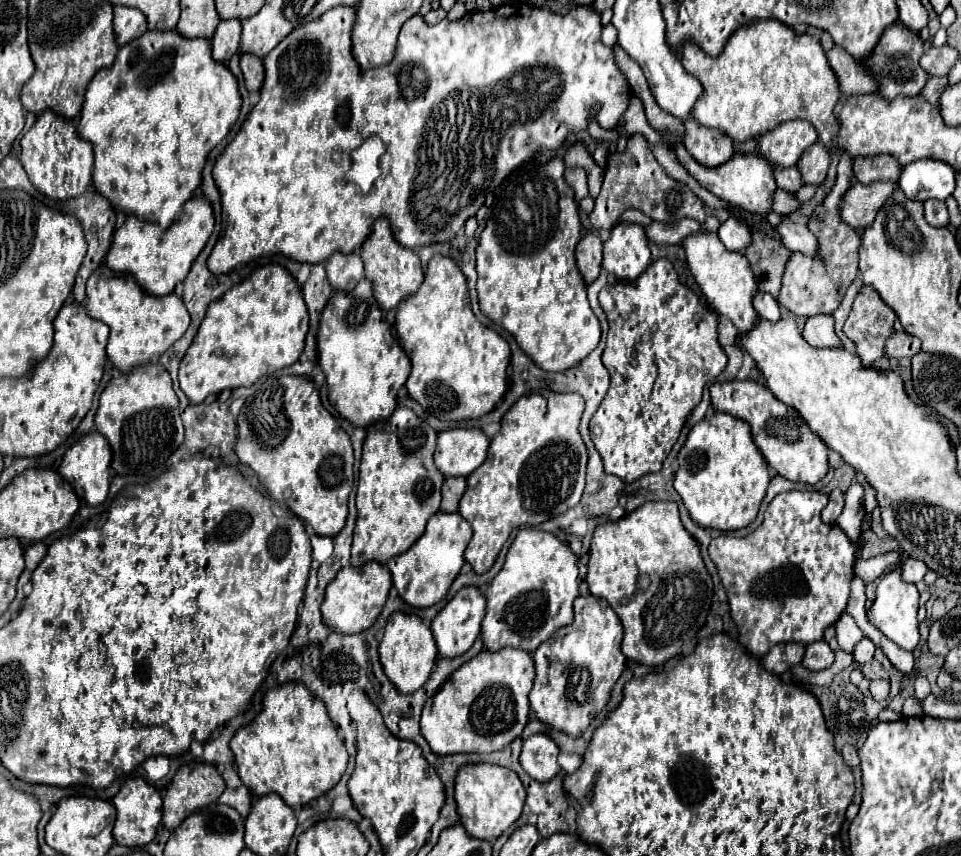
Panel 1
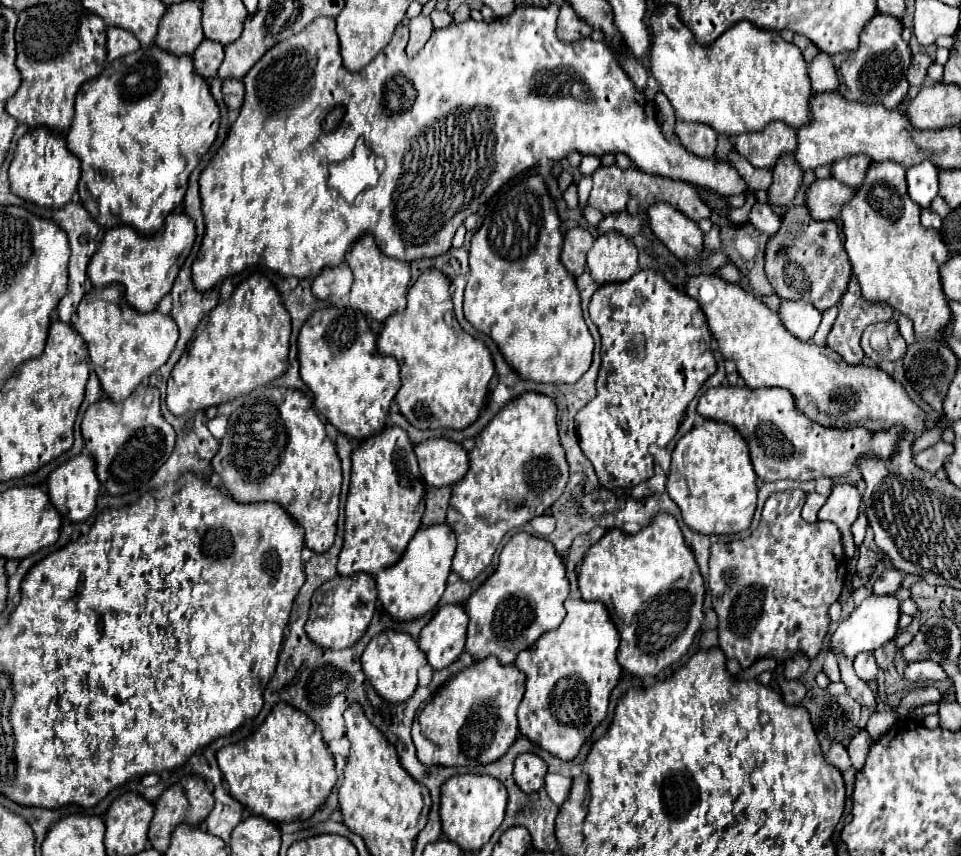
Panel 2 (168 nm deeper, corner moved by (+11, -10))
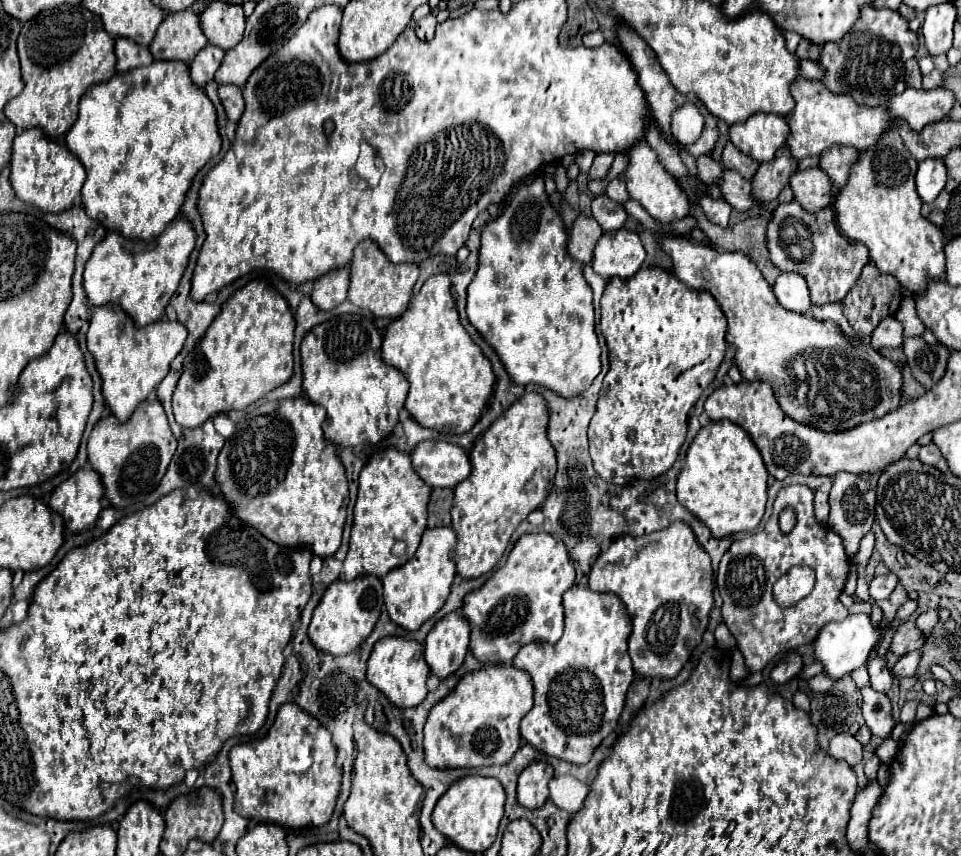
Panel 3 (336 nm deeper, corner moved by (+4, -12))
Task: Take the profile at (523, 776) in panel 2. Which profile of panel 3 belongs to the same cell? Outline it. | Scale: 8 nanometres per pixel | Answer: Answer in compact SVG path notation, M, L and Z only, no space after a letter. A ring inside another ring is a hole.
M533 761L523 769L517 783L517 799L523 807L535 809L549 799L549 781L553 779L553 767L545 761Z

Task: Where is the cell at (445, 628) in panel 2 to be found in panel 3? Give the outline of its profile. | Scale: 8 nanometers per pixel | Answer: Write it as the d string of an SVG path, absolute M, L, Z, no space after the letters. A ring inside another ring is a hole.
M457 611L437 621L425 641L425 661L433 675L445 679L461 667L469 647L469 631L469 621Z

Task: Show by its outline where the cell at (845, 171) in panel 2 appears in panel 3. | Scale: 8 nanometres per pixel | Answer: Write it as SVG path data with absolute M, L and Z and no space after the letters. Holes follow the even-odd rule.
M831 147L821 155L821 169L831 177L835 189L841 189L855 161L859 161L859 153L853 147Z

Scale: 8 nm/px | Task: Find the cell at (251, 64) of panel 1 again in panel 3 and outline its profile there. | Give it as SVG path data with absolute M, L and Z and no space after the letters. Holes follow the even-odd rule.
M223 85L223 87L219 87L219 97L221 97L221 103L223 103L225 111L227 111L229 121L235 121L237 123L239 117L243 115L243 109L245 109L241 87Z

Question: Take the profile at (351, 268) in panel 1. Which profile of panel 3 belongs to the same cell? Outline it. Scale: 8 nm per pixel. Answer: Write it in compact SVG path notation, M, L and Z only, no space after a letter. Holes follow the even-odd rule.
M335 269L323 277L319 277L313 283L313 293L311 293L311 301L315 301L315 305L323 311L329 311L333 307L337 307L339 303L343 303L347 299L347 289L349 289L351 277L349 277L349 269Z

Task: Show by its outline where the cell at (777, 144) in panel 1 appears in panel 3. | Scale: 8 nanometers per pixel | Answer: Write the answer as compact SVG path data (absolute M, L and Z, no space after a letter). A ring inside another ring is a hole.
M765 113L751 115L747 121L729 127L729 137L733 145L757 163L771 161L775 157L775 151L785 147L789 135L791 129L785 117Z

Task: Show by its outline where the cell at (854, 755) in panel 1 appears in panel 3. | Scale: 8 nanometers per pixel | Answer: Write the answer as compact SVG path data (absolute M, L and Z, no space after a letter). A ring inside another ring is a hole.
M839 733L831 739L831 745L829 745L829 755L835 757L835 759L843 759L847 761L851 767L857 765L861 761L861 743L849 735L849 733Z

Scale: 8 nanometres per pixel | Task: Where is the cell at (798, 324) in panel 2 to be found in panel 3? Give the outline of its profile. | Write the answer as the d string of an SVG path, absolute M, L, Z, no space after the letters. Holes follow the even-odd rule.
M781 273L773 285L777 301L793 313L811 313L811 295L807 283L797 273Z

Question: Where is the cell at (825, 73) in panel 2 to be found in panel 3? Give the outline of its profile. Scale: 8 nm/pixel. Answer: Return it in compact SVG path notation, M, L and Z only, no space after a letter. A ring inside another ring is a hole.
M803 59L799 63L799 69L801 69L801 77L809 79L809 81L821 81L823 79L823 69L819 67L819 63L815 61L809 61L809 59Z

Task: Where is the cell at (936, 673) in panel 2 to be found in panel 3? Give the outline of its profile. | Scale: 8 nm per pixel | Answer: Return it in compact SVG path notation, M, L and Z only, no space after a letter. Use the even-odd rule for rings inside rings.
M911 651L897 661L897 665L893 667L893 673L899 677L915 677L921 659L923 659L923 655L919 651Z

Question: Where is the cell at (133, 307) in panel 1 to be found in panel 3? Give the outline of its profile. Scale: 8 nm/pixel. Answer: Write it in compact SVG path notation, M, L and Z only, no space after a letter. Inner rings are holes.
M119 305L93 307L91 323L87 331L87 349L97 363L97 371L103 379L101 391L111 413L119 421L127 421L133 409L147 399L147 395L169 373L171 361L183 349L187 329L179 321L155 321L145 327L137 327L135 321Z

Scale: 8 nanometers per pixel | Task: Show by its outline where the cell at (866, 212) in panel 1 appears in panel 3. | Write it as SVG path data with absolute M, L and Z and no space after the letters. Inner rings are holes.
M821 169L797 171L791 177L791 189L801 207L809 213L817 213L823 207L831 207L835 199L831 179Z

